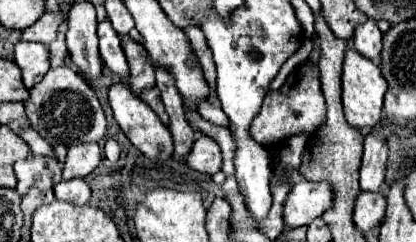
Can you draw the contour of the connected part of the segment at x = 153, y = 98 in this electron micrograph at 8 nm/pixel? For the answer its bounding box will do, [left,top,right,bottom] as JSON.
[139,87,169,125]

